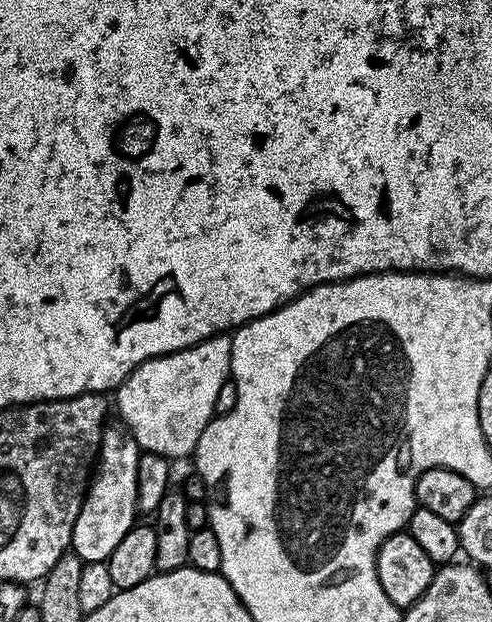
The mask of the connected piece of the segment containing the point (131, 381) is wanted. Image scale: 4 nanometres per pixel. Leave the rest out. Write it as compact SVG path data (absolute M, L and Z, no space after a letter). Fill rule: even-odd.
M210 337L199 345L153 357L140 363L116 390L118 413L132 439L136 439L139 450L155 453L167 459L189 458L208 423L216 414L216 395L220 387L231 380L230 360L232 343L230 337Z

